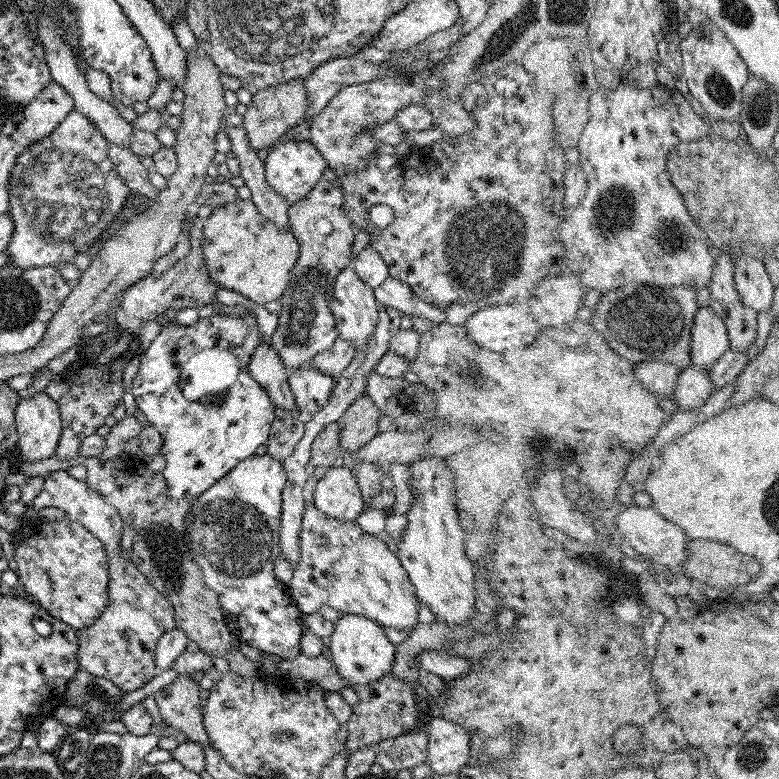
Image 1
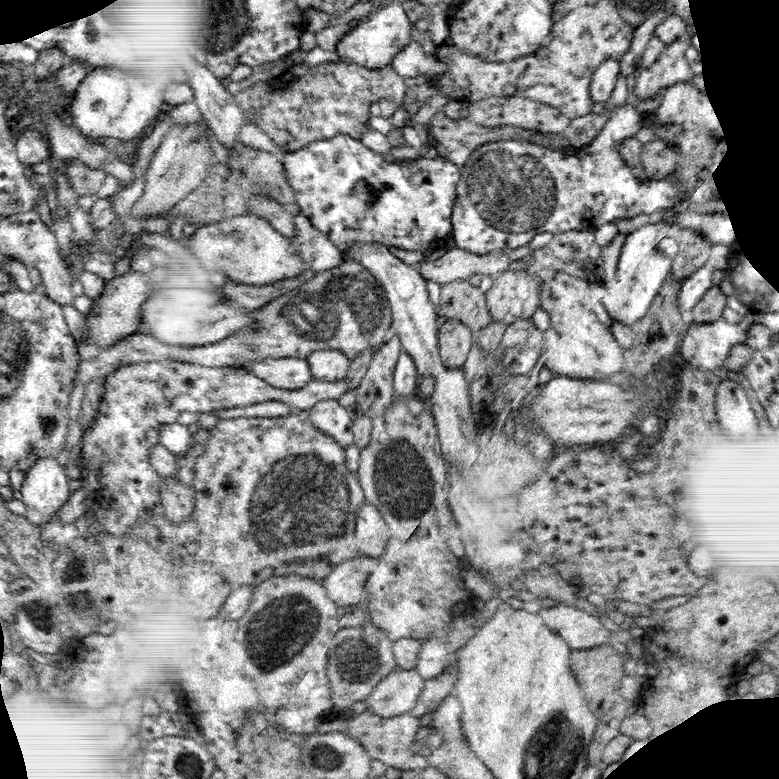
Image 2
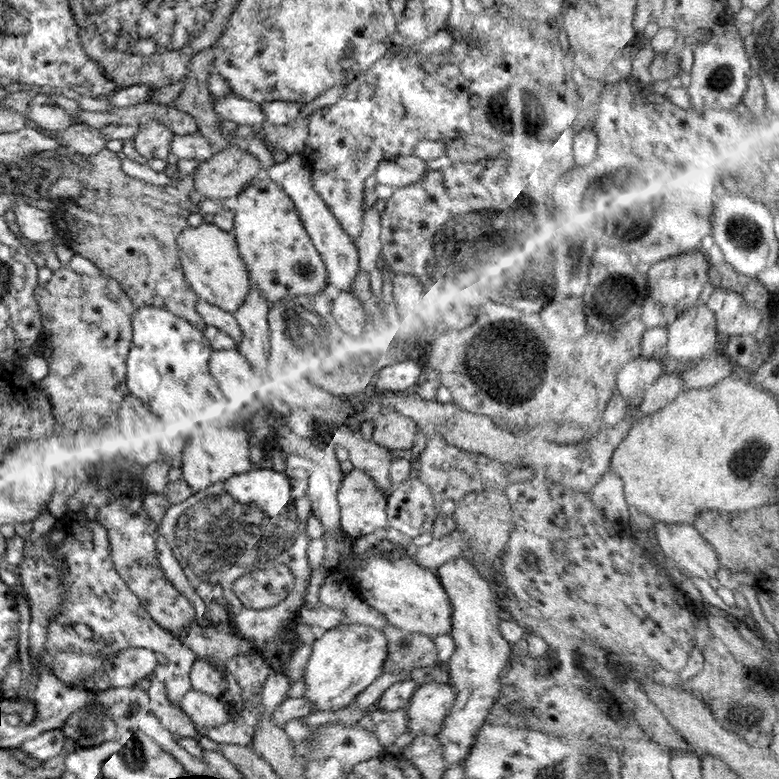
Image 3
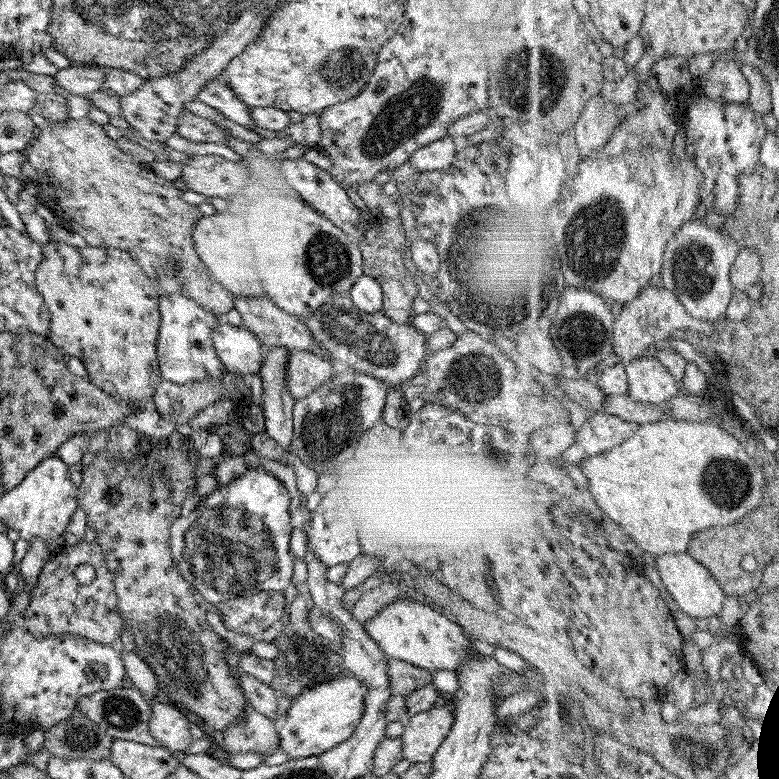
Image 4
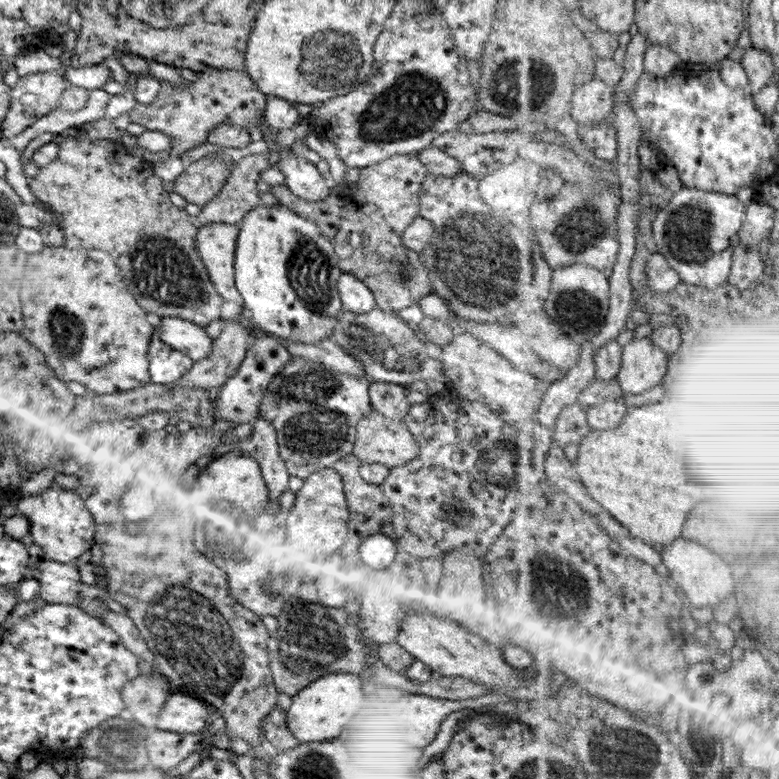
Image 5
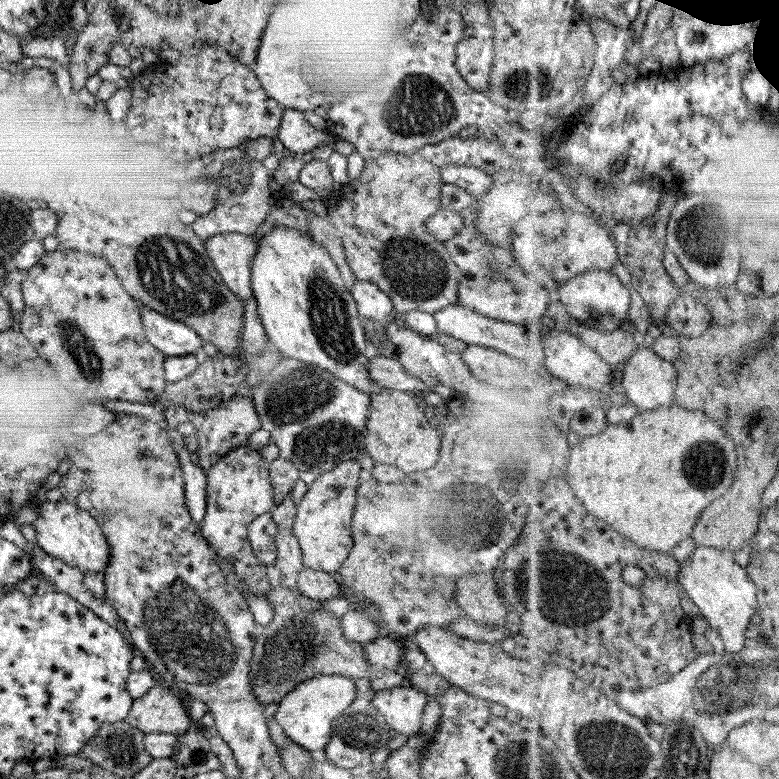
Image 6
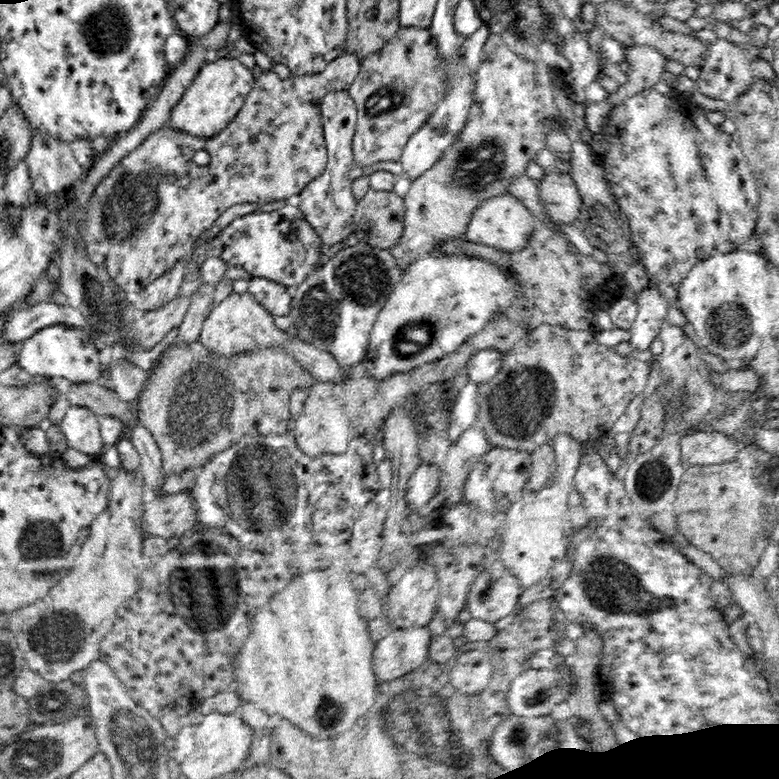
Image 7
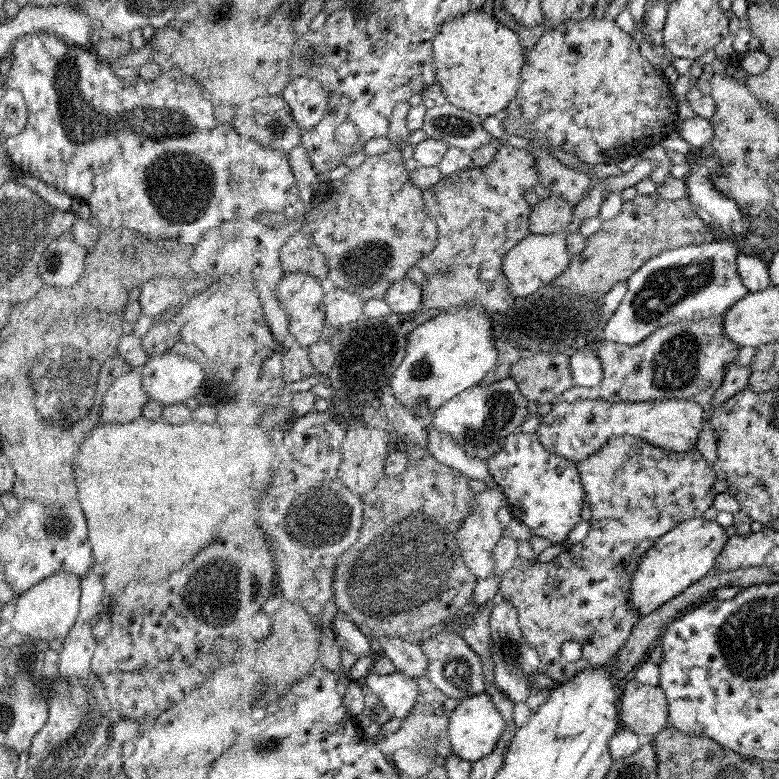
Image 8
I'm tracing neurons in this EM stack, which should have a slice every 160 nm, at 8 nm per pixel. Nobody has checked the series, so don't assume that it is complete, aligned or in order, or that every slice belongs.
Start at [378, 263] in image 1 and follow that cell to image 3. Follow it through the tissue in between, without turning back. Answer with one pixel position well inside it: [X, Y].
[337, 253]

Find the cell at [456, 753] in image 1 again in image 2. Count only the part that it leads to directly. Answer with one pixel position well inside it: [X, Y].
[705, 346]

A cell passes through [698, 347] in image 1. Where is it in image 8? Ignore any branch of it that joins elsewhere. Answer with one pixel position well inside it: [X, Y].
[123, 400]

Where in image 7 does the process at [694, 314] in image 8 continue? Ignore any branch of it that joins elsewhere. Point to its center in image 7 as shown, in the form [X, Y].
[424, 147]

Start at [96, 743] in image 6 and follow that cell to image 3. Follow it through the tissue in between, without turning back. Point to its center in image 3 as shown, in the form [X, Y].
[91, 724]

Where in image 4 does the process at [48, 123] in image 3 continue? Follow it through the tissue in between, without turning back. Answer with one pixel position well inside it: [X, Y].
[17, 96]

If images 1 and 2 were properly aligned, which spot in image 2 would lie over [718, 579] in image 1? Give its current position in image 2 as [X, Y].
[613, 653]

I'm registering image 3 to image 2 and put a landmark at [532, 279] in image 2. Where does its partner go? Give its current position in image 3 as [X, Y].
[350, 519]

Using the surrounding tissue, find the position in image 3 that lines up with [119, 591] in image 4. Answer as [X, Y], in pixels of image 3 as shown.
[120, 588]

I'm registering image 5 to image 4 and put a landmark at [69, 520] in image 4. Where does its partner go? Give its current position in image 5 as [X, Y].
[79, 521]

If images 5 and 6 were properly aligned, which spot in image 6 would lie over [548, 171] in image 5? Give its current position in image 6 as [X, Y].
[557, 175]

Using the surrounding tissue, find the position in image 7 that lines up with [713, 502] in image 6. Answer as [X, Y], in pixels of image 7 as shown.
[297, 732]

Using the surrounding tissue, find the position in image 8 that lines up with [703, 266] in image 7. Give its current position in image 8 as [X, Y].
[512, 88]

